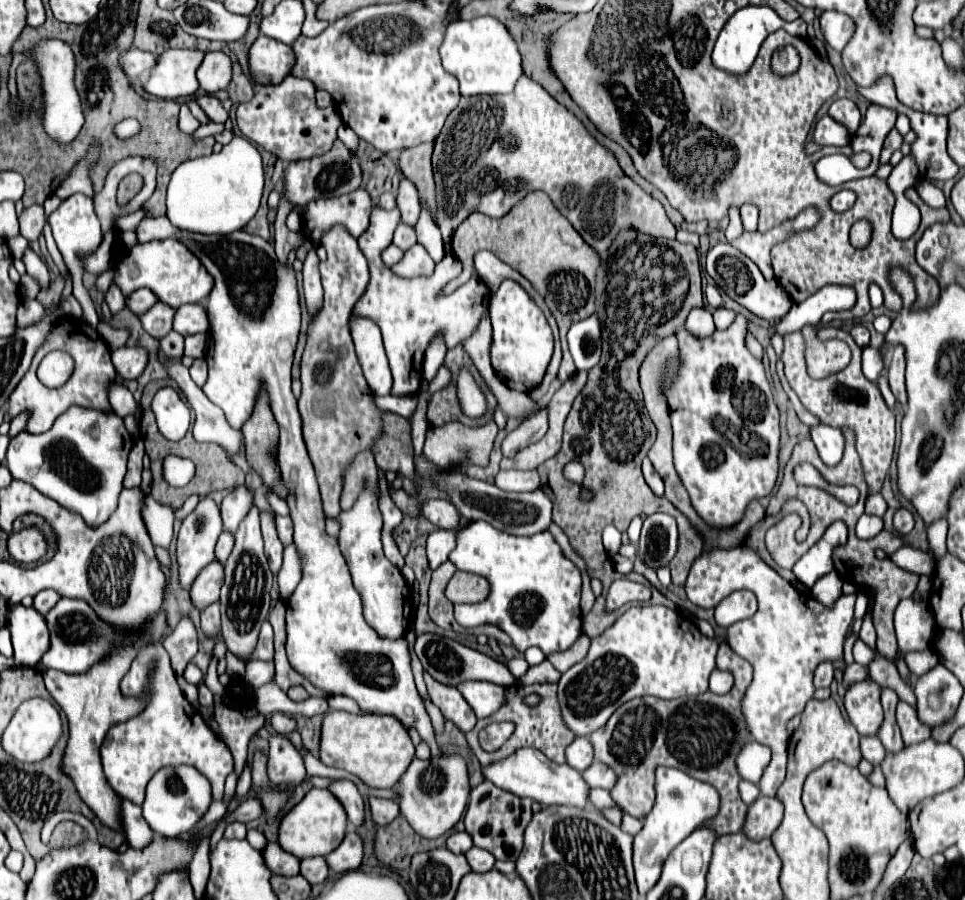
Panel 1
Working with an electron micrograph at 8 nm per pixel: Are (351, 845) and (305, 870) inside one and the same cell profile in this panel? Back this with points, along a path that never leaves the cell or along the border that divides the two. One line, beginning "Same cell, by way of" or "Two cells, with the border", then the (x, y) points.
Two cells, with the border (324, 857), (326, 859), (326, 864), (328, 865), (329, 873), (331, 875)

